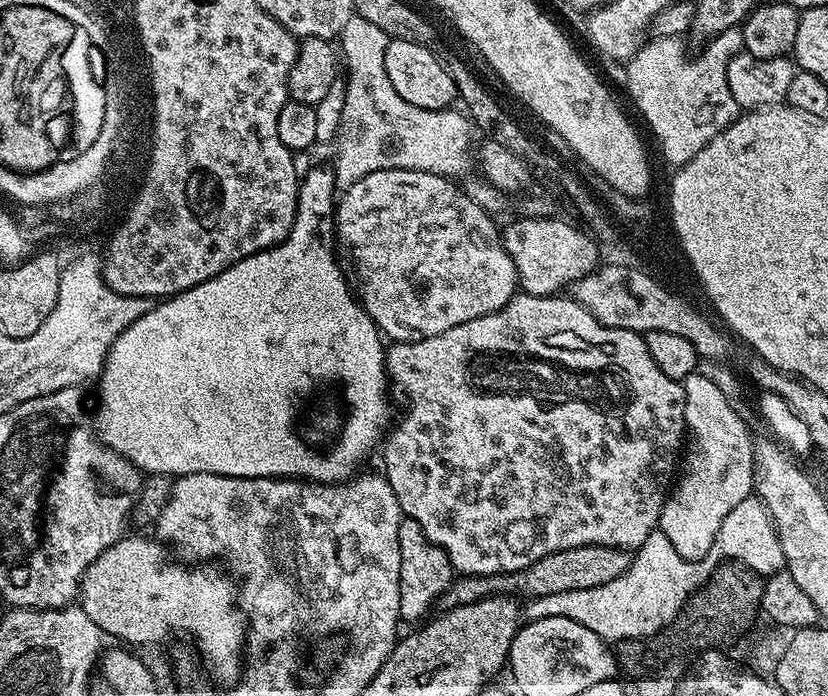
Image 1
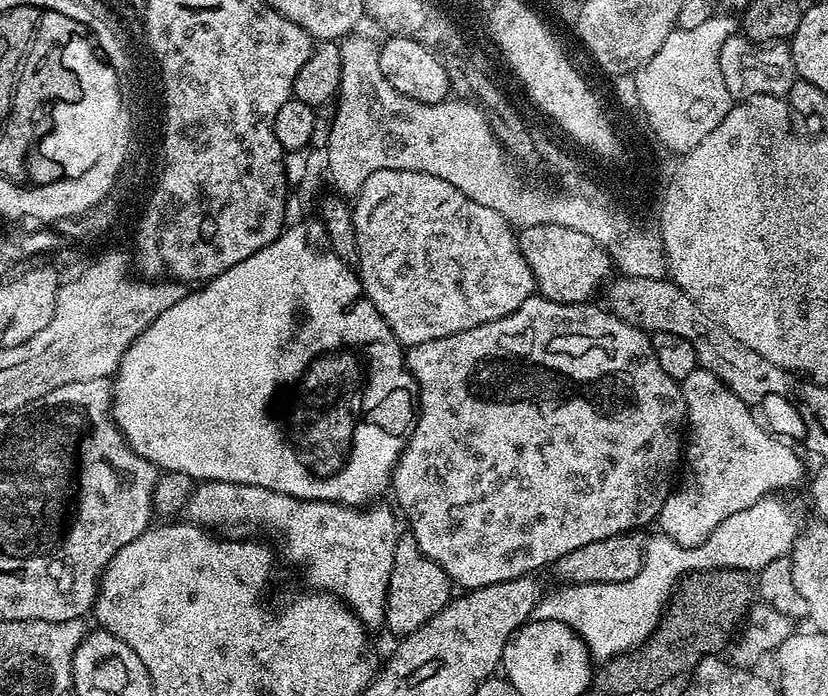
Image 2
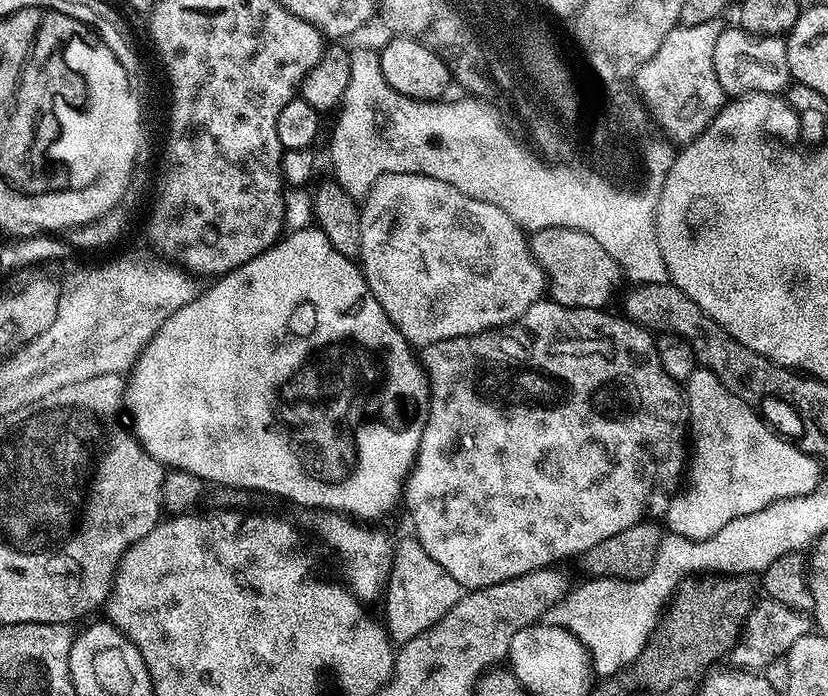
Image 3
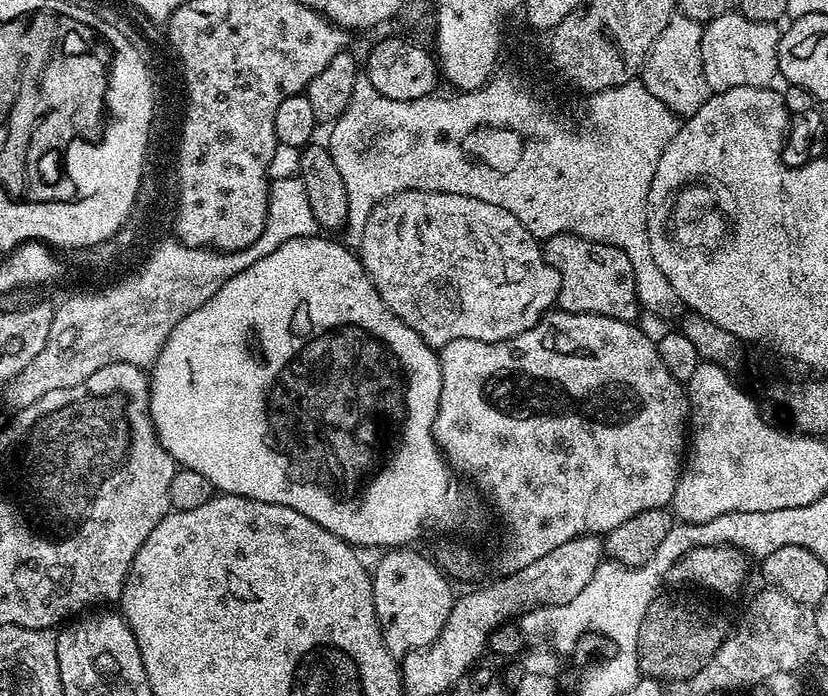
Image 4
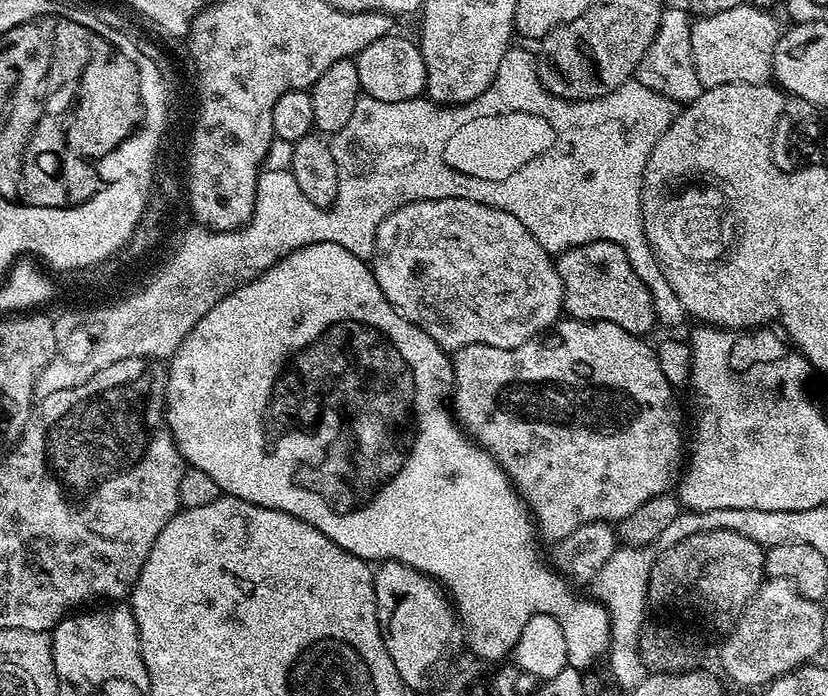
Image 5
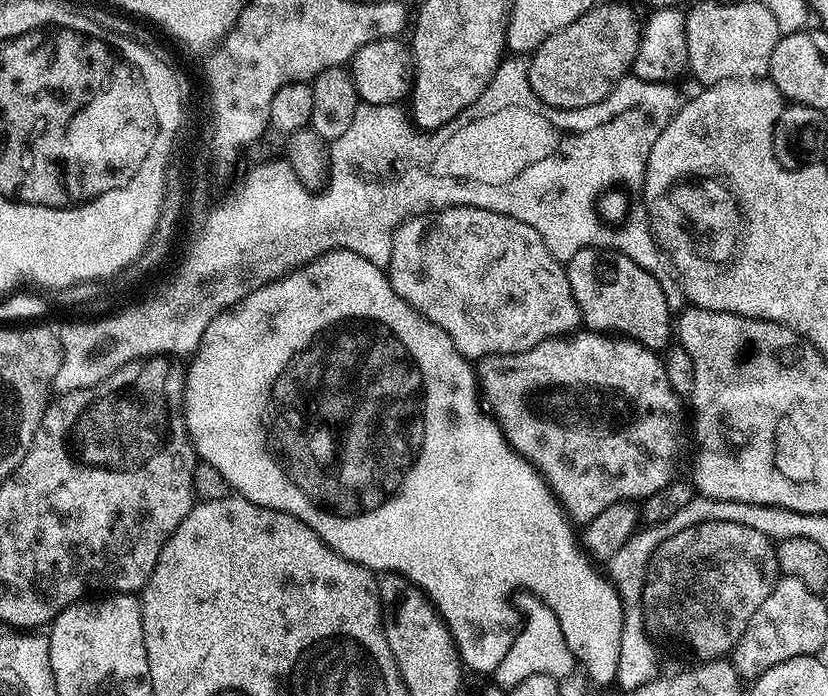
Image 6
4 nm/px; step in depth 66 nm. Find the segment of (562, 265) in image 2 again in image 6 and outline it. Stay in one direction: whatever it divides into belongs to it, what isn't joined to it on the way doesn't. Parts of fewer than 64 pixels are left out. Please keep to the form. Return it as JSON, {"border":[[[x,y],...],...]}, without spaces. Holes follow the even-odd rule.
{"border":[[[611,246],[607,248],[583,248],[578,250],[578,254],[574,254],[574,258],[570,258],[566,262],[566,271],[568,273],[568,281],[570,282],[570,290],[574,294],[574,302],[580,311],[580,319],[585,329],[601,334],[619,334],[629,340],[637,340],[642,346],[653,350],[663,350],[668,347],[674,336],[674,313],[666,306],[666,294],[662,294],[662,286],[654,278],[654,274],[650,274],[644,269],[643,263],[636,264],[631,255],[626,252],[621,252]]]}

